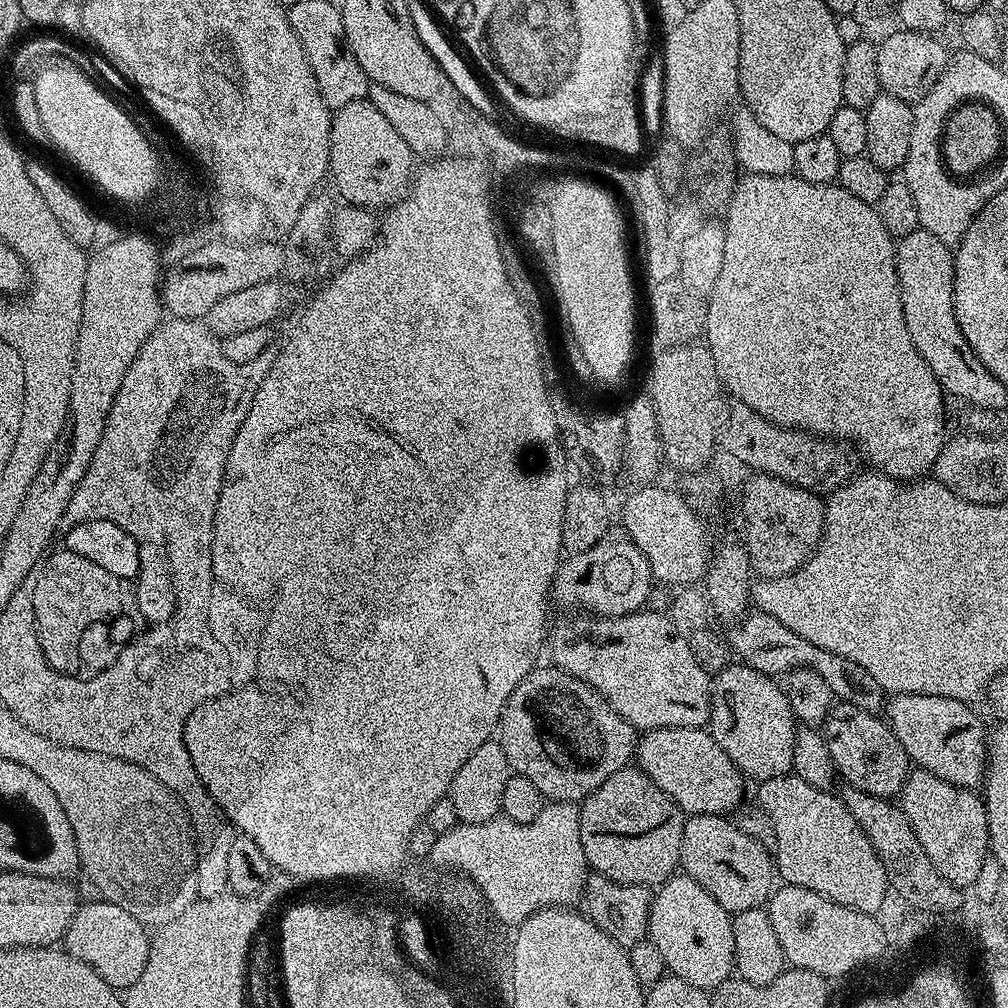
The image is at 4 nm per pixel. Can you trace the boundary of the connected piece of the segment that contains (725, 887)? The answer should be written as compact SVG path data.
M723 815L693 816L684 821L680 864L729 914L767 905L774 891L774 860L752 836L735 828Z

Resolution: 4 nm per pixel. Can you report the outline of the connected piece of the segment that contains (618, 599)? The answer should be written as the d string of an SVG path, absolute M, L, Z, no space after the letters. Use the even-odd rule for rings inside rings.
M613 527L590 550L571 553L561 559L556 577L552 579L550 600L553 605L573 608L576 614L591 614L596 618L628 616L645 607L652 592L654 577L642 550L634 546L623 527Z

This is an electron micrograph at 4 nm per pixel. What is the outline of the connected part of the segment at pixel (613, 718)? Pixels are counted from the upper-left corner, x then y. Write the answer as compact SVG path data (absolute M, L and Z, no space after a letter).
M541 666L533 667L532 671L528 673L528 677L514 689L510 694L510 698L505 702L498 725L498 743L502 746L502 750L506 750L506 762L508 763L509 769L511 769L513 773L528 776L530 782L534 782L534 786L538 786L538 790L549 801L583 802L590 793L598 790L598 786L602 786L602 782L606 782L606 778L610 778L610 774L621 772L629 761L631 761L628 759L630 759L631 756L633 759L634 753L638 748L638 732L631 724L627 724L625 720L608 705L608 701L596 693L586 682L574 678L569 672L564 672L555 666L547 666L548 668L540 667Z

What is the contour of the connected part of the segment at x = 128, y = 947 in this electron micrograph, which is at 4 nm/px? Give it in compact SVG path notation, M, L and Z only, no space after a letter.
M107 902L88 904L77 911L70 922L62 944L69 956L82 964L89 964L108 985L117 990L129 988L142 974L148 957L150 936L145 925L136 921L122 906Z

